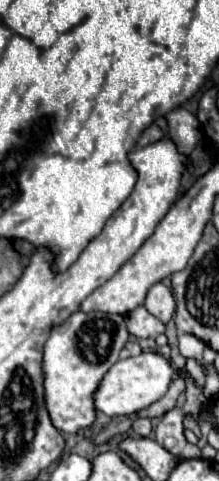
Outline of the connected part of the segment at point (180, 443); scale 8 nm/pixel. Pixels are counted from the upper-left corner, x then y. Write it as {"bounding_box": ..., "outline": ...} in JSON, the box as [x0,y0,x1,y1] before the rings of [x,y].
{"bounding_box":[155,408,201,460],"outline":[[[183,408],[169,410],[155,426],[155,440],[166,448],[171,454],[175,454],[179,460],[189,460],[189,458],[199,458],[201,448],[197,444],[189,444],[185,434],[183,434]]]}

